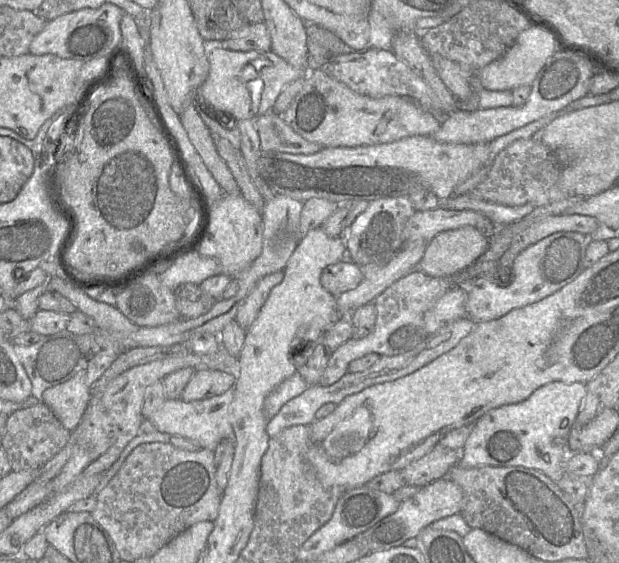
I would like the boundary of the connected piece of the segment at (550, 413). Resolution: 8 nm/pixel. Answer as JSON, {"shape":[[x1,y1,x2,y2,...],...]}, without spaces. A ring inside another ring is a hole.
{"shape":[[553,381,536,389,525,400,487,411,472,424,472,430,457,465,523,466,536,469,557,483,564,475,564,462,569,456,567,439,586,395,586,383]]}

